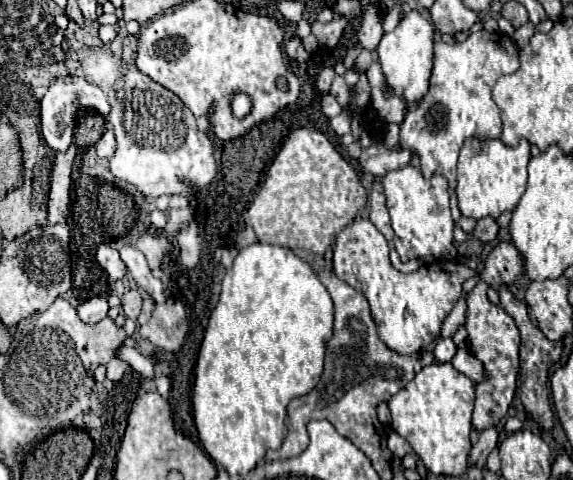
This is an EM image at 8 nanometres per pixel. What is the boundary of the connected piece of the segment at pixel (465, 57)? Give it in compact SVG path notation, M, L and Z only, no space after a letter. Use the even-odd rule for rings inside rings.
M485 29L471 33L463 43L435 43L435 59L433 59L433 73L431 73L431 85L429 93L421 99L415 111L407 113L401 123L401 145L411 147L421 163L421 171L425 179L431 179L433 175L443 175L449 181L450 209L452 217L456 221L461 212L458 208L457 198L454 192L457 183L457 155L465 139L479 137L479 139L497 139L501 135L501 117L495 101L491 99L491 89L495 87L497 79L509 73L515 73L519 69L519 51L511 37L503 33L489 33Z

